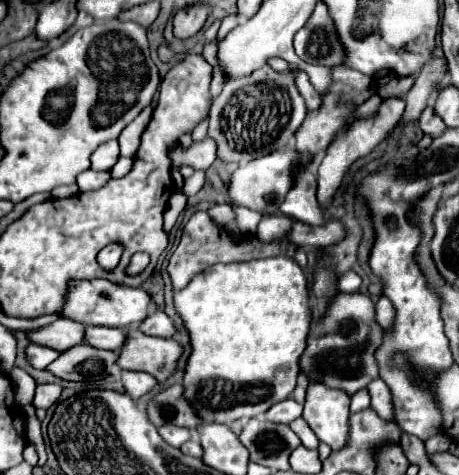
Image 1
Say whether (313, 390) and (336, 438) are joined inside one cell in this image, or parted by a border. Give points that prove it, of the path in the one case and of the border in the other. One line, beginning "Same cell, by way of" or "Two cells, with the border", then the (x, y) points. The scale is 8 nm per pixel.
Same cell, by way of (324, 415)

